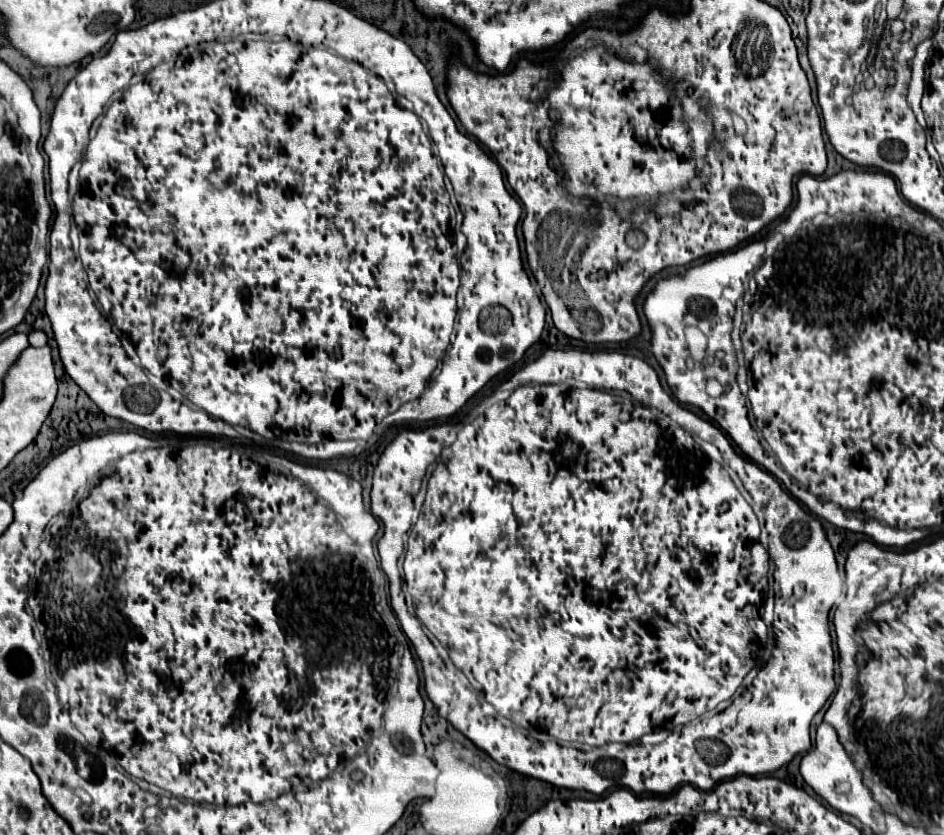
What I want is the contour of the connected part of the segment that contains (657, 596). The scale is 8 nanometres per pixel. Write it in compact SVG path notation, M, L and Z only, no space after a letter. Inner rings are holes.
M550 348L537 360L514 373L507 382L503 382L498 386L498 389L500 388L511 390L511 396L509 396L505 402L501 402L501 404L493 404L489 410L485 410L483 416L479 416L479 418L475 418L471 424L463 426L463 428L459 430L459 434L457 434L457 440L455 440L451 446L447 446L443 454L441 454L443 446L441 446L441 442L435 440L435 436L433 436L433 428L427 428L427 430L403 430L403 432L401 432L401 434L399 434L399 436L397 436L397 438L385 448L385 452L381 454L381 458L379 458L377 466L375 466L375 474L373 474L371 512L373 512L375 518L379 518L379 520L383 522L383 528L385 528L385 530L383 530L383 538L379 540L377 548L379 548L379 556L381 556L381 568L383 568L383 572L385 572L387 578L389 578L391 606L393 606L393 610L395 610L399 622L401 622L403 632L405 632L405 634L411 638L411 642L415 644L415 650L421 650L421 652L417 652L417 658L421 660L421 664L423 664L423 668L425 668L425 688L427 688L427 694L429 694L431 702L437 706L439 714L441 714L447 722L451 722L459 732L463 732L471 742L475 742L475 746L479 746L481 750L485 750L495 762L499 762L499 764L503 764L503 766L507 766L507 768L511 768L511 770L515 770L515 772L527 774L527 776L531 776L531 778L545 780L545 782L555 784L555 786L563 786L563 788L571 788L571 790L587 790L587 792L593 792L593 794L603 794L603 792L609 790L609 788L629 788L629 790L633 790L633 792L637 792L637 794L639 794L639 792L667 794L667 792L671 792L671 790L675 790L675 788L679 788L679 786L683 786L683 784L691 784L691 786L695 786L695 788L699 788L699 790L711 790L717 782L727 780L727 778L735 778L735 776L741 776L741 774L747 774L747 776L769 774L769 772L773 772L773 770L785 766L787 762L791 762L795 754L799 754L799 752L807 752L809 746L811 746L811 740L809 740L811 718L823 708L823 704L827 702L827 698L829 698L829 696L833 694L833 690L837 688L837 680L835 680L835 656L833 656L831 634L829 634L829 610L833 608L833 604L837 602L837 598L841 596L841 590L843 590L843 580L841 580L839 570L837 570L835 552L833 552L833 548L831 548L831 544L829 544L829 540L827 540L827 536L825 536L825 530L823 530L821 522L819 522L815 516L811 516L809 512L805 512L805 510L801 508L801 504L799 504L795 498L791 498L791 496L779 486L779 482L777 482L769 472L765 472L763 468L759 468L759 466L753 464L751 460L739 456L739 454L731 448L729 440L723 436L723 432L721 432L719 428L715 428L711 422L699 418L697 414L693 414L693 412L689 412L687 408L683 408L677 400L673 400L673 398L663 390L657 372L655 372L647 362L643 362L643 360L639 360L639 358L635 358L635 356L629 356L618 351L608 350L595 350L590 352L573 348ZM695 436L703 438L705 442L715 444L715 446L719 448L721 456L723 456L723 462L725 462L725 464L727 464L727 466L729 466L729 468L731 468L731 470L737 475L729 476L729 472L725 470L725 464L721 464L721 462L709 458L709 456L701 450L701 446L699 446L699 442L695 440ZM439 454L441 454L441 458L439 458L439 462L437 462L437 468L435 468L435 472L433 472L433 476L431 476L431 473L428 473L425 477L427 466L429 466L431 462L435 462L435 458L437 458ZM401 476L421 476L421 480L425 478L422 482L421 490L419 491L419 488L401 488ZM417 494L418 496L425 496L425 504L423 504L423 508L421 508L421 512L419 512L419 518L417 518L417 510L415 510L415 504L413 504L413 500L415 500ZM403 550L405 550L405 564L403 564L403 572L405 572L405 590L407 590L409 594L403 590L403 580L401 580L400 571L399 568L397 568L397 560L399 560L399 556L403 554ZM769 556L769 588L772 589L775 600L773 635L771 634L768 639L768 643L771 646L774 646L773 636L775 636L775 648L773 648L771 660L759 670L759 674L755 676L753 684L747 686L747 688L739 694L739 698L735 696L735 700L733 700L731 706L727 706L725 710L717 712L717 714L711 716L711 718L695 720L697 716L701 716L703 712L709 712L709 710L717 708L719 702L731 698L731 696L737 692L737 688L741 686L741 682L745 680L745 676L753 670L753 656L757 656L755 650L759 650L759 644L763 644L763 642L767 640L767 626L765 626L763 618L759 616L759 612L761 612L763 598L765 598L765 592L767 592L767 568L769 568ZM442 644L445 646L449 645L449 652L453 652L453 654L455 654L455 650L457 650L459 656L457 656L457 660L453 660L453 666L451 666L451 662L445 662L445 660L441 658L441 648L438 648L437 645ZM657 728L669 728L669 730L671 730L669 736L667 736L667 740L661 742L659 746L643 746L643 744L639 742L639 738L641 738L643 734L649 734L649 732L657 730ZM561 742L577 742L577 744L585 744L585 748L583 748L583 746L581 746L581 748L575 748L575 746L563 746Z

